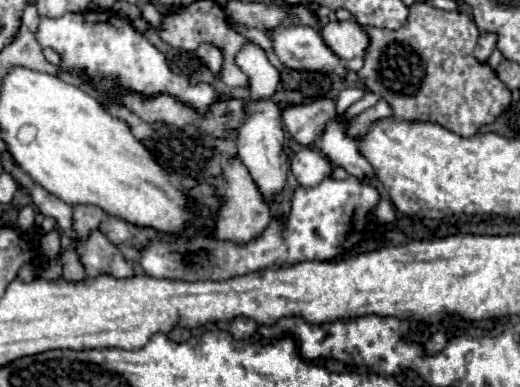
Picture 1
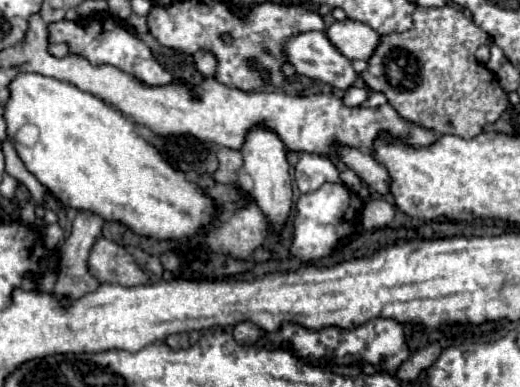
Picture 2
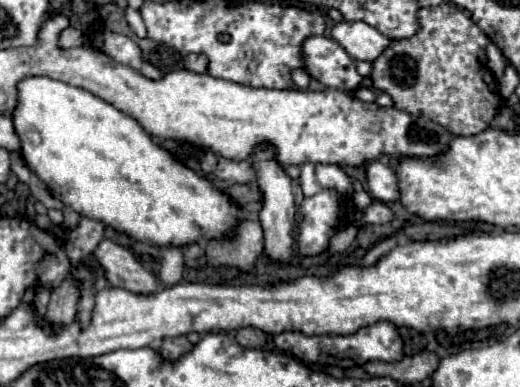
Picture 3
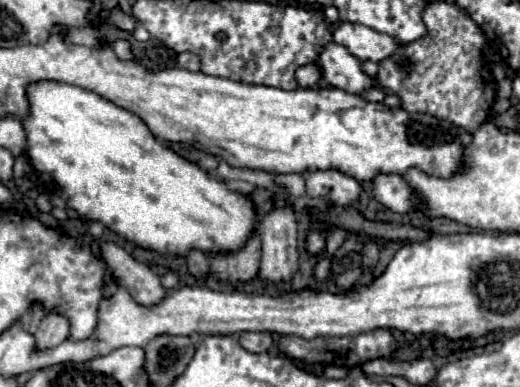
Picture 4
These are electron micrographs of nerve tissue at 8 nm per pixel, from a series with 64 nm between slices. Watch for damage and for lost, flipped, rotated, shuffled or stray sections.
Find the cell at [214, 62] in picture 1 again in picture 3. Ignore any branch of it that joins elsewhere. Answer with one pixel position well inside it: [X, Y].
[198, 63]

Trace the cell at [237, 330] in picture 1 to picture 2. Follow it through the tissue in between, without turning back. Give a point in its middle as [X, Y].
[246, 333]

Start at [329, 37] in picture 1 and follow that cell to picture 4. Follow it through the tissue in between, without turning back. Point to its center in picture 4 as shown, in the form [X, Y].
[365, 44]

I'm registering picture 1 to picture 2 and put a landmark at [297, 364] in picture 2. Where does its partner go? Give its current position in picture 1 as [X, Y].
[297, 364]

